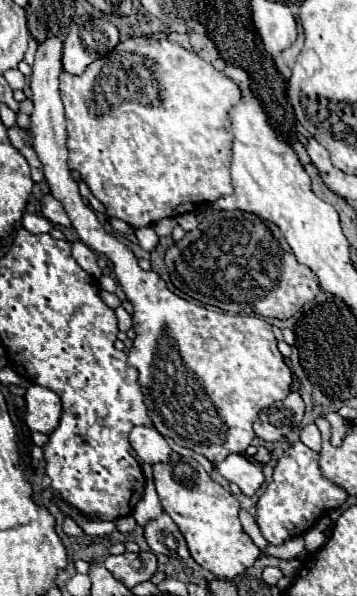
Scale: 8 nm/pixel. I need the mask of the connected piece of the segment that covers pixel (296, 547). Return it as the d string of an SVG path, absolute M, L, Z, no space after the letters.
M301 536L289 538L287 542L283 542L279 546L267 544L267 548L263 550L263 556L275 556L275 558L283 558L283 560L303 558L305 554L307 554L307 550L305 550L305 544L303 544L303 538Z

